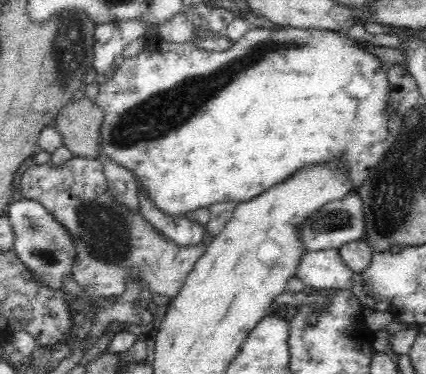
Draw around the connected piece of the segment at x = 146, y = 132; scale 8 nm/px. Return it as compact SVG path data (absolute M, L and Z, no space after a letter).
M281 26L279 29L254 28L225 51L205 51L193 43L171 43L159 40L157 47L147 45L140 54L123 60L117 71L107 76L105 85L100 85L96 105L103 109L104 121L99 134L99 161L110 159L119 166L127 168L139 178L143 192L149 200L161 209L168 217L183 217L187 212L221 201L235 201L236 204L249 201L273 185L283 183L287 177L297 173L303 167L323 164L323 161L341 159L341 165L349 171L352 185L359 187L371 175L371 169L385 158L404 127L404 117L390 117L389 80L379 57L365 50L367 42L358 42L347 36L346 30L299 29Z

